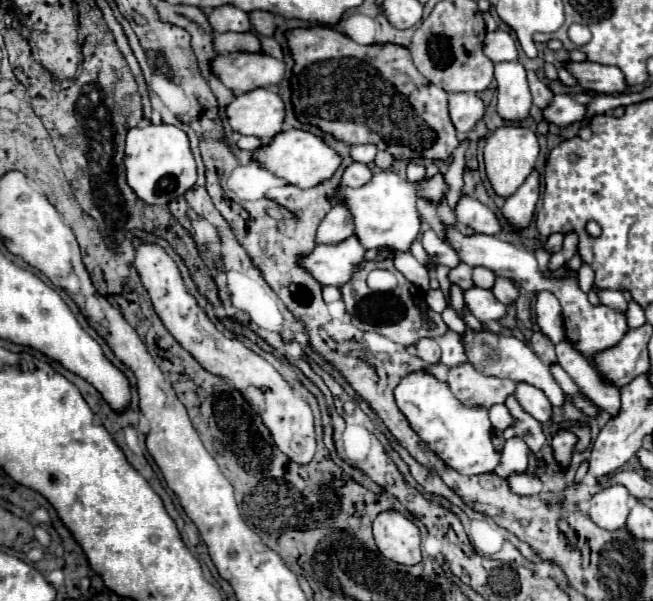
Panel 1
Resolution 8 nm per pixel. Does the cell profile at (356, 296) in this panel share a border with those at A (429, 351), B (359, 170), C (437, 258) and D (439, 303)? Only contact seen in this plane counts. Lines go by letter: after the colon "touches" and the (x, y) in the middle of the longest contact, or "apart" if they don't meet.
A: touches (425, 337)
B: apart
C: apart
D: touches (434, 311)

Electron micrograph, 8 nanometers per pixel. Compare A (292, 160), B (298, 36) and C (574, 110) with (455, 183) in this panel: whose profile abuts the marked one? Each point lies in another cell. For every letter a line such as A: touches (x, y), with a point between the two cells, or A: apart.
A: apart
B: touches (456, 147)
C: apart

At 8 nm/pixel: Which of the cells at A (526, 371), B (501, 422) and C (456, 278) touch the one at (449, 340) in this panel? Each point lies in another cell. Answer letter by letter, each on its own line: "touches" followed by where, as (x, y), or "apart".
A: touches (463, 348)
B: apart
C: apart

